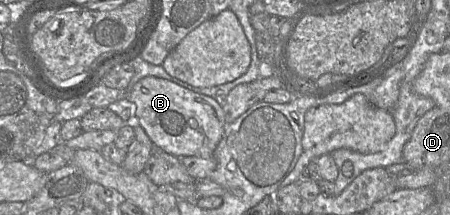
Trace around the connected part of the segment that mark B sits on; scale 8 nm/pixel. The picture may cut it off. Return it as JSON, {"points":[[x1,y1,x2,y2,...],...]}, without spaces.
{"points":[[146,76,134,85,128,85,128,98,135,104,136,113,133,120,125,124,133,128,140,125,152,143,159,149,176,157,198,156,209,158,223,139,226,120,222,106,213,98,186,89,169,80]]}

